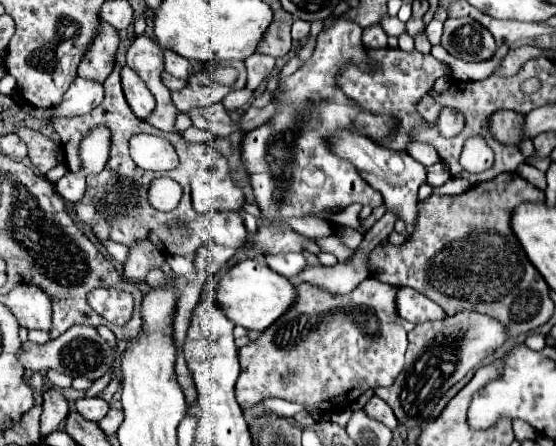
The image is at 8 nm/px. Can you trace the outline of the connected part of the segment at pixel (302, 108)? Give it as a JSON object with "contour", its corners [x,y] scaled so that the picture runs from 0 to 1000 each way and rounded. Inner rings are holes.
{"contour":[[[621,38],[603,43],[595,61],[581,65],[570,78],[559,132],[549,137],[523,173],[502,177],[509,186],[509,204],[498,213],[498,226],[505,226],[502,253],[477,280],[448,294],[437,312],[433,357],[441,361],[462,460],[473,478],[462,522],[444,536],[462,549],[462,572],[545,563],[549,531],[491,500],[491,487],[545,487],[556,478],[567,487],[588,487],[588,469],[617,469],[635,455],[689,455],[682,428],[656,410],[631,365],[592,339],[592,307],[617,285],[635,285],[671,316],[685,316],[710,294],[710,276],[703,267],[649,253],[638,231],[603,195],[603,168],[621,137],[638,137],[646,146],[660,141],[649,74],[653,65]]]}

